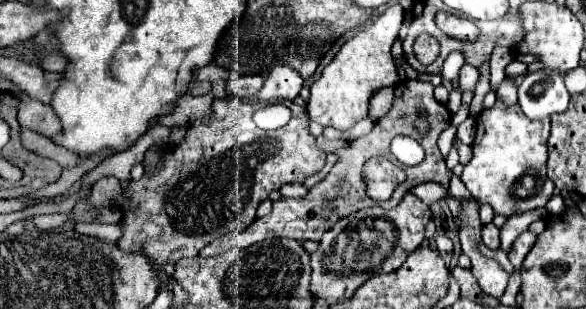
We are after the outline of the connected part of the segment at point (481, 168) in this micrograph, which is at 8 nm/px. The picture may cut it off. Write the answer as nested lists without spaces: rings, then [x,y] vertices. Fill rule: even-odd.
[[[500,101],[492,109],[484,109],[476,119],[476,139],[472,143],[474,157],[460,175],[466,189],[480,203],[488,203],[496,215],[512,217],[516,213],[534,211],[544,207],[552,197],[554,183],[546,177],[548,161],[548,137],[550,137],[550,119],[530,121],[518,105],[504,107]],[[534,173],[538,179],[538,193],[532,193],[526,199],[512,195],[512,185],[524,175]]]

